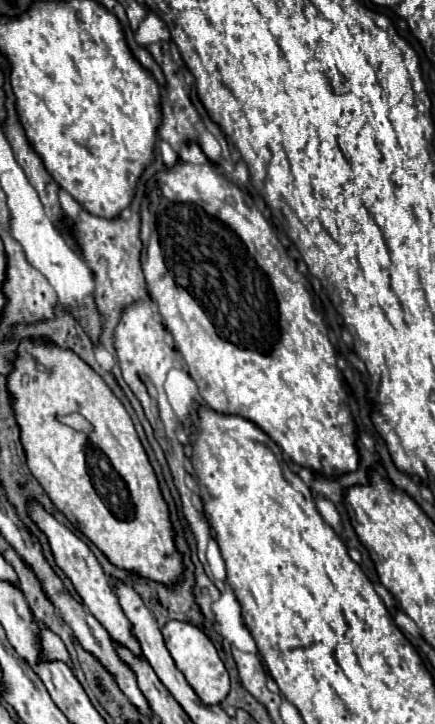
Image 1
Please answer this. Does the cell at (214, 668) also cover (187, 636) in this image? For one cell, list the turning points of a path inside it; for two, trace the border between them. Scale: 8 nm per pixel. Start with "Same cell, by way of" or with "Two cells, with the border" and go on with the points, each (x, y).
Same cell, by way of (210, 671), (195, 639)

